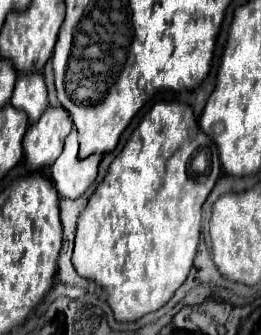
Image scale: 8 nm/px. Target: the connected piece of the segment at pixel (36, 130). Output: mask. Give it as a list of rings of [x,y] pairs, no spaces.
[[[49,106],[43,116],[27,128],[27,136],[23,138],[23,152],[25,162],[31,170],[41,170],[45,166],[51,166],[59,152],[63,150],[65,136],[73,130],[73,120],[69,112],[59,106]]]

